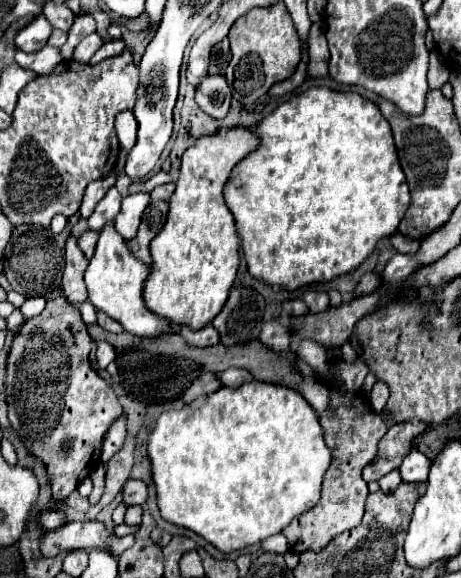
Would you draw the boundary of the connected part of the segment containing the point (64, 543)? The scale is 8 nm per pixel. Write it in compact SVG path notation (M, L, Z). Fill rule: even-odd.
M98 520L70 522L58 530L46 532L40 544L40 551L46 557L56 556L62 551L103 549L118 558L126 548L134 544L134 536L117 537L109 533L104 524Z

